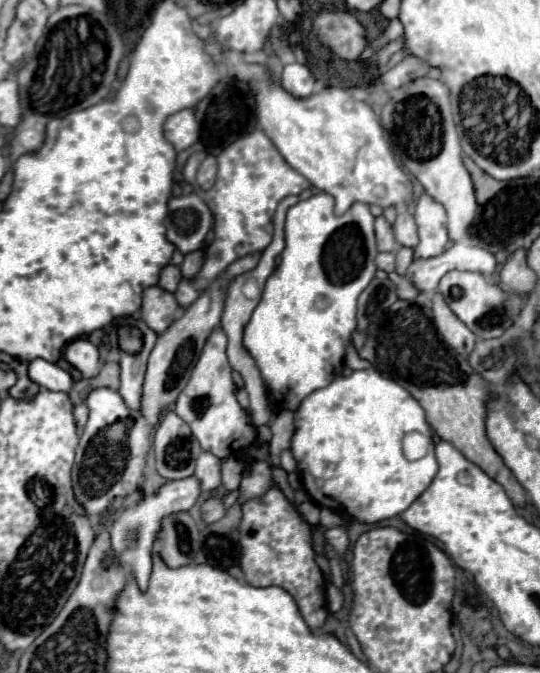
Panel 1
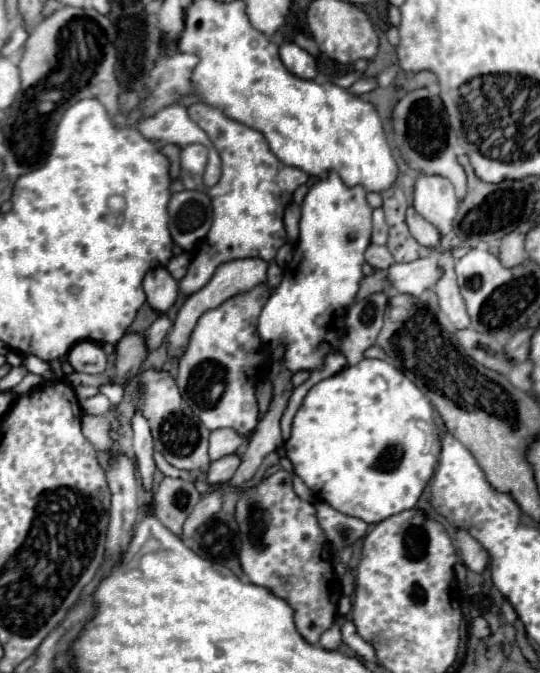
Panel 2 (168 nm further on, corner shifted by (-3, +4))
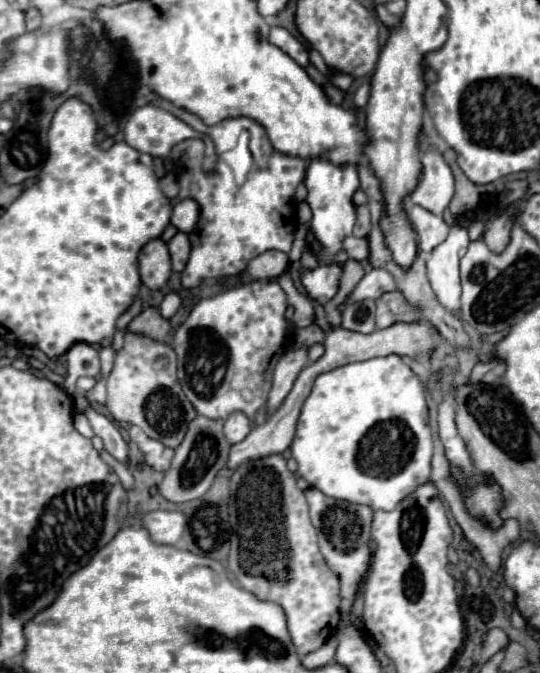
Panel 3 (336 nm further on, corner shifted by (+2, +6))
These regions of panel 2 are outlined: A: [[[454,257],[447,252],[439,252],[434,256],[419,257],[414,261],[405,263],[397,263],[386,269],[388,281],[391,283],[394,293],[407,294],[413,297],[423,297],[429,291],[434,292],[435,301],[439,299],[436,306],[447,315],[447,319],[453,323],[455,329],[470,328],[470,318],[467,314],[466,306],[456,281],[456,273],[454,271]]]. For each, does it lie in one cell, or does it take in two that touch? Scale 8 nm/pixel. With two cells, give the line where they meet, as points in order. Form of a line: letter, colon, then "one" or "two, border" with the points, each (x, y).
A: two, border (437, 255), (437, 264), (442, 270), (442, 274), (431, 290)

